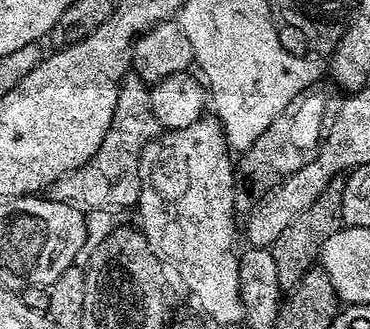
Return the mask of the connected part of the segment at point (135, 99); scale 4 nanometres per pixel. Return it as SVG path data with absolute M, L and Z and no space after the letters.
M127 73L121 80L121 88L117 94L117 108L113 112L109 132L105 132L105 140L101 140L101 148L97 148L95 155L84 166L57 179L49 187L50 197L57 199L58 202L68 202L70 206L86 208L88 211L103 209L111 212L115 210L114 206L138 207L141 192L141 172L139 171L141 152L145 144L149 144L159 133L161 133L161 127L157 116L153 116L151 111L151 92L148 83L143 82L137 73Z

